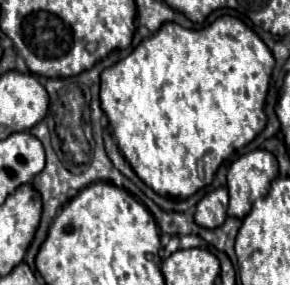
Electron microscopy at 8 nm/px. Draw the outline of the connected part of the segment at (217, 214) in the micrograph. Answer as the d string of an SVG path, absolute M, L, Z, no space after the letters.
M217 188L207 194L195 210L195 222L201 228L217 228L227 218L227 188Z

